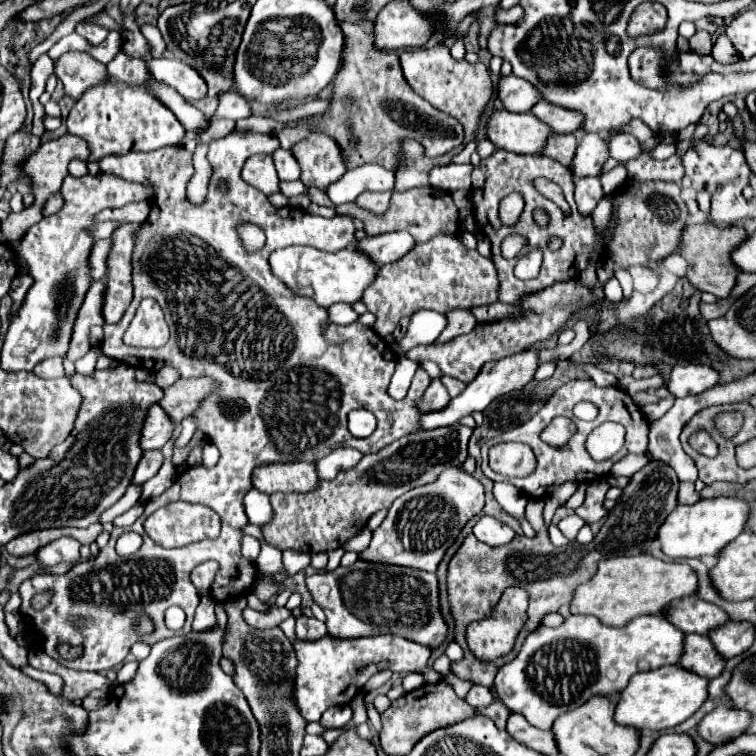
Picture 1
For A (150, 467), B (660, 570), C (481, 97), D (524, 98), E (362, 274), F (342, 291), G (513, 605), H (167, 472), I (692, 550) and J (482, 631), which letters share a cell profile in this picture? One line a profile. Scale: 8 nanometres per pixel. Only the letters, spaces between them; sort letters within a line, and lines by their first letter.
A
B
C
D
E F
G J
H
I

